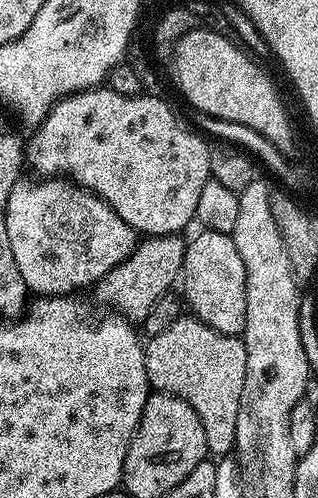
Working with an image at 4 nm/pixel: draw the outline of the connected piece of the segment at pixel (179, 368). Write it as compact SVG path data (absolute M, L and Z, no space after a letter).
M181 314L173 326L146 341L143 357L147 383L156 392L168 392L193 406L205 430L208 453L227 458L235 451L237 410L241 410L241 390L245 390L247 351L239 336L226 336L190 314Z

